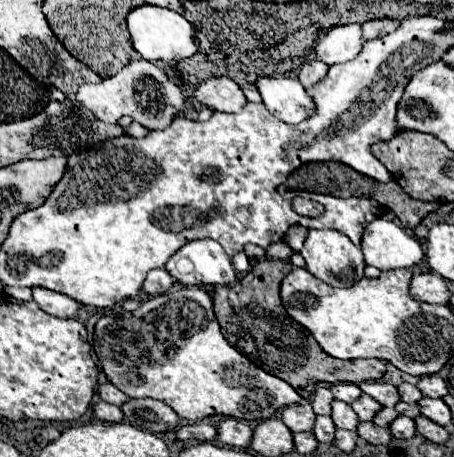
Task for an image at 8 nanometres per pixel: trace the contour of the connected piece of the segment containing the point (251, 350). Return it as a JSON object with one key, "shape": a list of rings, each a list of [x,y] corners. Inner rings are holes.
{"shape":[[[263,259],[251,267],[251,271],[237,283],[237,285],[217,285],[213,289],[213,309],[217,315],[217,321],[221,325],[221,331],[229,345],[237,347],[243,355],[247,355],[253,363],[263,365],[265,371],[271,375],[277,375],[279,379],[285,379],[291,387],[297,387],[301,391],[303,399],[309,399],[311,391],[315,391],[317,383],[337,383],[337,381],[349,381],[349,383],[361,383],[361,381],[377,381],[385,373],[385,363],[379,359],[353,359],[353,361],[341,361],[331,355],[327,355],[313,335],[303,329],[299,323],[295,323],[281,305],[279,297],[279,283],[281,279],[293,269],[289,261],[279,259]],[[241,319],[245,319],[245,329]],[[239,337],[239,341],[237,341]],[[257,349],[261,355],[257,355]]]}

